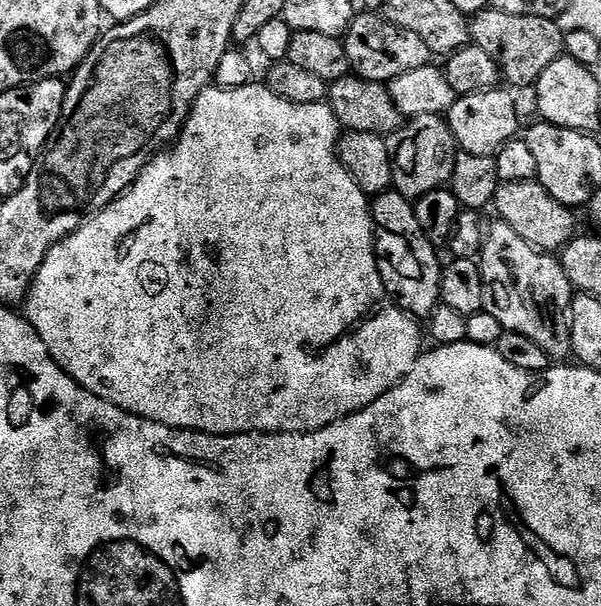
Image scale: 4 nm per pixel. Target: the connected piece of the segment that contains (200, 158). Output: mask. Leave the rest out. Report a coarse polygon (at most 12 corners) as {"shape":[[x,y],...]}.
{"shape":[[204,88],[23,301],[133,416],[314,432],[373,316],[328,103]]}

